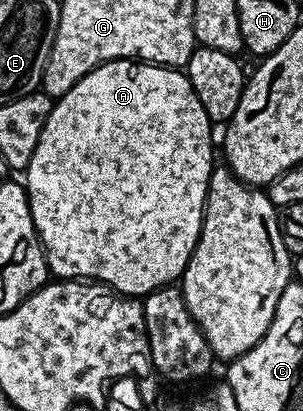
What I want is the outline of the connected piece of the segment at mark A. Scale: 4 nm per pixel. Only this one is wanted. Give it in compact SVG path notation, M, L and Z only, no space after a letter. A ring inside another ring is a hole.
M110 60L101 66L97 66L89 74L85 74L85 78L81 78L81 82L77 82L77 86L73 86L73 90L69 90L69 94L58 97L58 99L52 103L49 118L41 130L41 138L37 138L37 150L33 150L33 158L25 170L25 177L27 176L27 180L25 179L25 187L27 190L27 197L29 198L29 206L31 207L31 213L33 214L35 229L39 235L39 243L43 246L43 256L47 260L48 273L50 273L52 277L61 280L86 280L88 282L108 284L116 294L132 298L142 298L148 296L153 290L174 285L176 281L182 277L185 266L189 262L189 258L197 246L199 235L203 229L203 207L207 205L207 187L209 186L211 169L217 160L216 149L215 152L211 149L211 128L213 128L213 121L209 118L209 114L205 114L205 106L201 106L201 98L197 98L197 94L189 82L186 71L178 68L166 68L164 64L149 64L137 60Z

